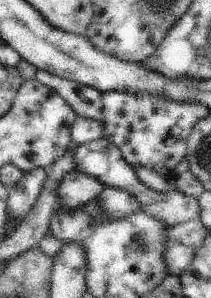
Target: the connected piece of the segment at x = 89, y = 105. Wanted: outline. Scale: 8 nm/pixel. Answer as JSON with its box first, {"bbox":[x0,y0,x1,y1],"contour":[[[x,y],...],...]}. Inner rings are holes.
{"bbox":[36,70,102,120],"contour":[[[38,70],[36,80],[57,92],[78,116],[88,120],[102,120],[102,93],[99,90],[61,79],[43,70]]]}

